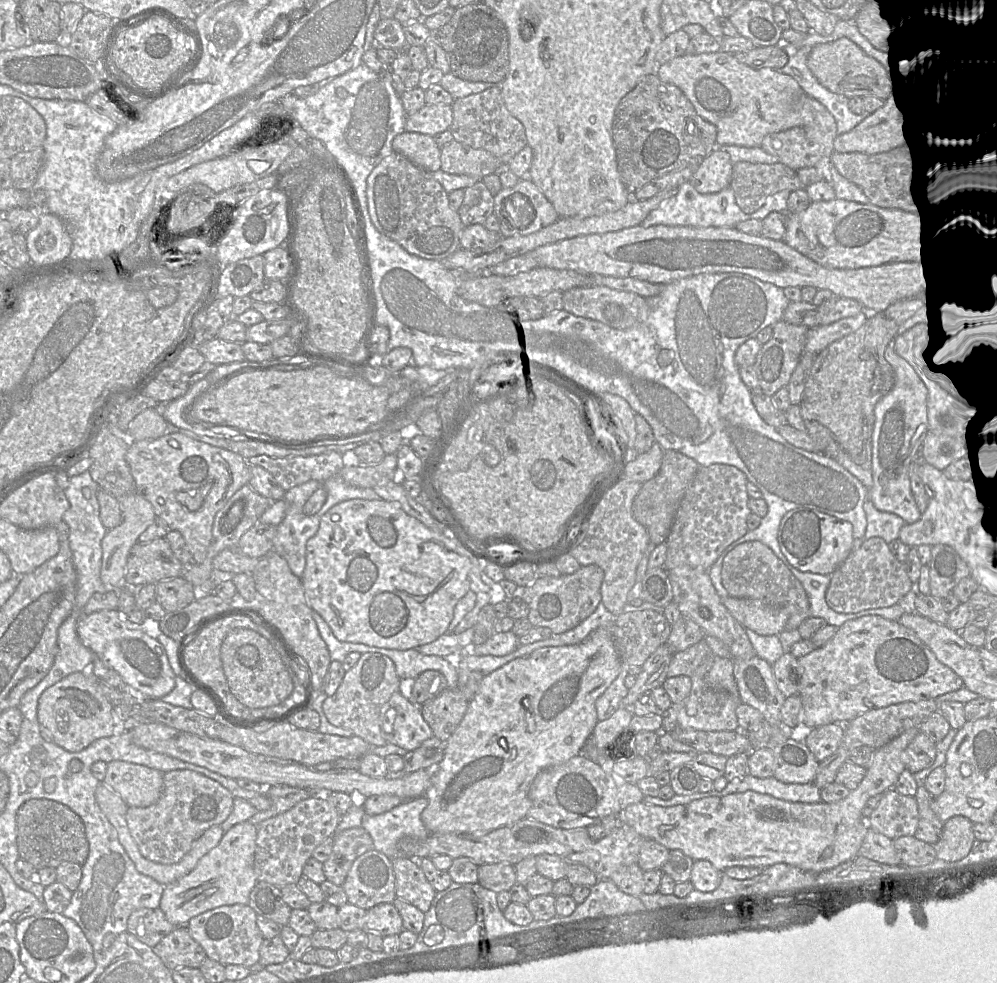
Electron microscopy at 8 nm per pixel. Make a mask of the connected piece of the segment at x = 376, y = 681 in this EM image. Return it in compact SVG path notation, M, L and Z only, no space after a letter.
M363 653L356 665L345 672L337 691L325 699L323 711L335 727L351 730L371 746L385 746L388 741L381 732L380 710L392 694L399 691L400 681L390 658L378 653Z

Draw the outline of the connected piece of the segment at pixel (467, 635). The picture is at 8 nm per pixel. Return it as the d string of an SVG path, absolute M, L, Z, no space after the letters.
M473 627L460 634L445 633L435 641L416 647L416 649L424 655L454 659L471 648L473 645L473 635Z

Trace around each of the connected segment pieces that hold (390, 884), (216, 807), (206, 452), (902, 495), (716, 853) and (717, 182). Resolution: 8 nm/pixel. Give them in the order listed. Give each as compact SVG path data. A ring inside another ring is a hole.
M373 849L352 864L344 883L348 902L366 910L381 903L393 903L396 878L392 859Z
M192 770L163 773L159 800L148 807L128 807L126 821L141 854L161 864L179 862L193 843L211 826L221 825L230 815L234 797L213 779Z
M176 432L154 440L129 442L126 462L135 491L152 504L155 515L165 521L169 530L182 534L193 564L202 563L212 541L215 515L237 490L250 481L248 461L229 450Z
M902 332L886 348L885 358L892 366L895 377L892 389L875 407L875 424L872 445L873 486L868 489L868 499L882 512L894 513L906 524L920 519L910 487L909 470L921 459L924 438L929 431L927 416L927 388L913 367L902 357L905 340Z
M919 727L910 728L875 750L872 763L859 786L837 802L790 802L755 791L745 791L726 796L709 796L669 807L641 801L627 805L618 815L622 823L633 828L645 839L653 840L669 850L680 850L694 861L709 861L721 872L732 866L765 868L777 863L786 863L806 871L829 870L858 856L869 828L862 815L863 807L869 798L894 788L899 775L906 769L903 753L919 732Z
M716 147L700 161L689 182L701 194L718 193L730 187L733 165L730 154Z

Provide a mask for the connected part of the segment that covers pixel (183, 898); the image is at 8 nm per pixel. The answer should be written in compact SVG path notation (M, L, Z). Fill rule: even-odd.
M249 821L234 825L191 872L164 887L159 908L169 922L175 926L187 925L191 918L208 910L248 903L250 892L257 882L254 870L257 828Z

